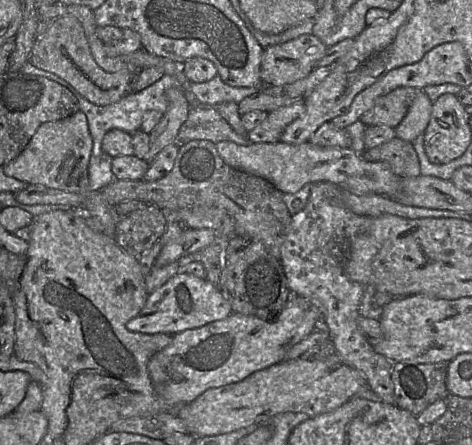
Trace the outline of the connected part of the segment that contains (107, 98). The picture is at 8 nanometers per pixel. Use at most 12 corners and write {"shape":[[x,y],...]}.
{"shape":[[81,23],[41,30],[28,62],[106,106],[132,91],[134,70],[95,62]]}

